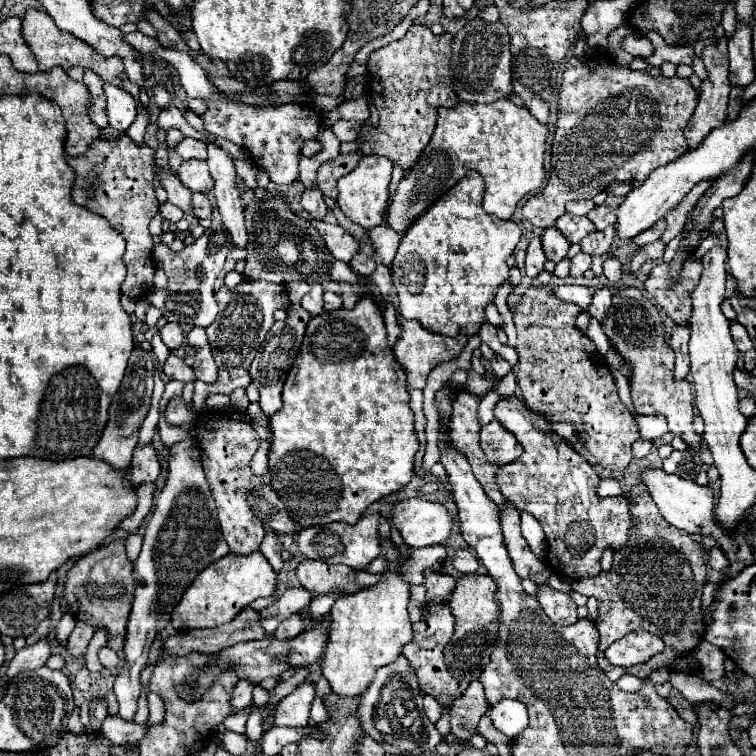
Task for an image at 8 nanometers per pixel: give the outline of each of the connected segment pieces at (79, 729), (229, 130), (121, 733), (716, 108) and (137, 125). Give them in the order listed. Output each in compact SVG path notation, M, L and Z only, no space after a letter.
M75 706L71 717L69 717L69 725L67 725L67 731L73 733L73 735L79 735L79 733L85 733L83 725L81 725L81 719L79 719L79 707Z
M133 31L125 35L125 41L141 51L141 53L157 53L159 57L163 57L167 63L175 65L175 69L181 75L181 85L185 87L187 95L191 97L201 97L207 101L209 109L203 115L205 121L205 129L213 135L219 135L223 139L229 139L233 143L237 143L239 147L247 147L247 151L251 153L253 161L257 167L265 169L271 177L273 183L277 185L289 185L299 177L299 167L297 167L297 159L299 159L299 151L305 139L311 139L317 135L319 127L321 127L321 117L319 113L311 113L311 109L297 105L297 103L287 103L287 105L243 105L243 101L227 101L227 95L221 93L207 77L207 73L185 53L181 51L171 51L171 49L163 49L157 39L143 35L141 31Z
M111 715L103 721L99 729L99 733L103 733L103 737L107 737L113 745L127 745L127 743L137 745L145 735L145 731L147 731L145 725L127 723L121 717L111 717Z
M723 35L719 39L717 45L705 46L702 51L703 63L707 69L707 79L701 83L701 95L699 95L699 103L695 113L691 115L691 121L685 129L685 137L689 147L697 147L699 141L703 141L703 137L719 127L725 117L727 117L727 101L729 101L729 91L731 91L731 81L729 81L729 55L727 55L727 37Z
M139 105L139 109L137 109L137 119L133 121L133 125L131 125L129 131L127 131L127 135L129 135L137 145L143 145L143 143L145 143L145 141L143 141L143 135L145 135L147 123L149 123L147 111L145 111L143 105Z

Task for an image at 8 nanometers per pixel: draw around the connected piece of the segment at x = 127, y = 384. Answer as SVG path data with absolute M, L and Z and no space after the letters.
M135 347L135 351L129 357L127 373L121 381L121 387L119 387L119 391L115 393L115 397L109 405L109 419L107 419L105 431L103 431L99 443L95 445L95 449L89 455L93 459L101 459L107 465L115 467L115 471L125 471L131 465L131 455L133 455L133 449L135 449L137 439L139 439L141 423L143 423L143 419L145 419L145 415L149 413L149 407L151 407L153 369L155 369L153 367L153 353L145 351L143 347Z

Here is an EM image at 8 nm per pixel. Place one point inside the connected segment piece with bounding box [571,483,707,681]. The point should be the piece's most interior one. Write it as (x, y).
(659, 590)

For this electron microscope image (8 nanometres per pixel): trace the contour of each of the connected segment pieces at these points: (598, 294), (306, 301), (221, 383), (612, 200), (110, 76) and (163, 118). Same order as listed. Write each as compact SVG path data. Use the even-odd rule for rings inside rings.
M601 287L595 291L593 295L593 301L589 305L589 315L595 317L595 319L603 319L607 315L607 309L611 305L611 291L607 287Z
M317 283L311 287L311 291L301 299L301 307L309 311L311 315L323 313L323 287Z
M241 281L235 289L227 289L225 285L215 291L215 299L219 303L219 315L217 319L207 327L207 337L209 345L213 349L215 363L219 367L219 377L213 383L205 383L195 379L195 395L193 395L193 405L197 409L203 409L205 397L211 393L223 393L229 395L237 387L247 387L251 383L249 377L249 365L265 341L271 325L275 323L273 313L277 309L287 309L289 307L289 297L287 289L277 283L269 281Z
M609 195L607 201L601 203L601 205L597 205L593 211L589 211L587 217L595 223L595 227L599 231L603 231L607 225L615 225L615 211L623 203L623 199L625 197L613 197L613 195Z
M29 7L25 17L23 17L23 39L31 47L41 71L47 71L51 67L65 67L67 69L67 67L73 67L73 65L81 65L81 67L93 69L105 83L121 83L121 73L125 71L121 57L115 57L115 55L113 57L103 57L101 53L97 53L85 41L79 41L77 37L71 37L71 33L63 33L51 21L51 17L47 17L47 13L37 9L37 7Z
M171 107L171 109L165 109L161 115L159 115L159 121L157 121L159 129L171 129L171 127L179 127L181 131L187 133L187 137L197 137L201 141L207 141L205 135L199 135L191 125L187 125L187 121L183 119L183 113L177 109L177 107Z

